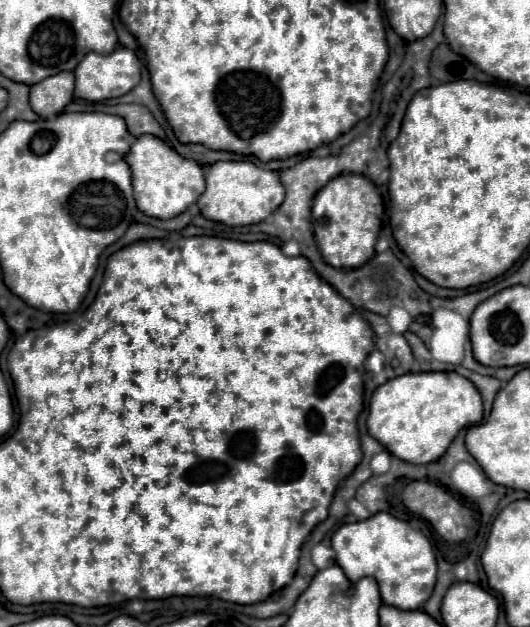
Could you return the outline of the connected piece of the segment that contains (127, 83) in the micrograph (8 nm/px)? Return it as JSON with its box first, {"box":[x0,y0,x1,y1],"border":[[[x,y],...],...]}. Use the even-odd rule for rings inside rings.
{"box":[75,46,141,102],"border":[[[119,46],[111,54],[89,52],[75,68],[75,96],[89,102],[101,102],[107,98],[117,98],[127,94],[131,88],[139,84],[139,80],[141,80],[141,64],[133,50]]]}

